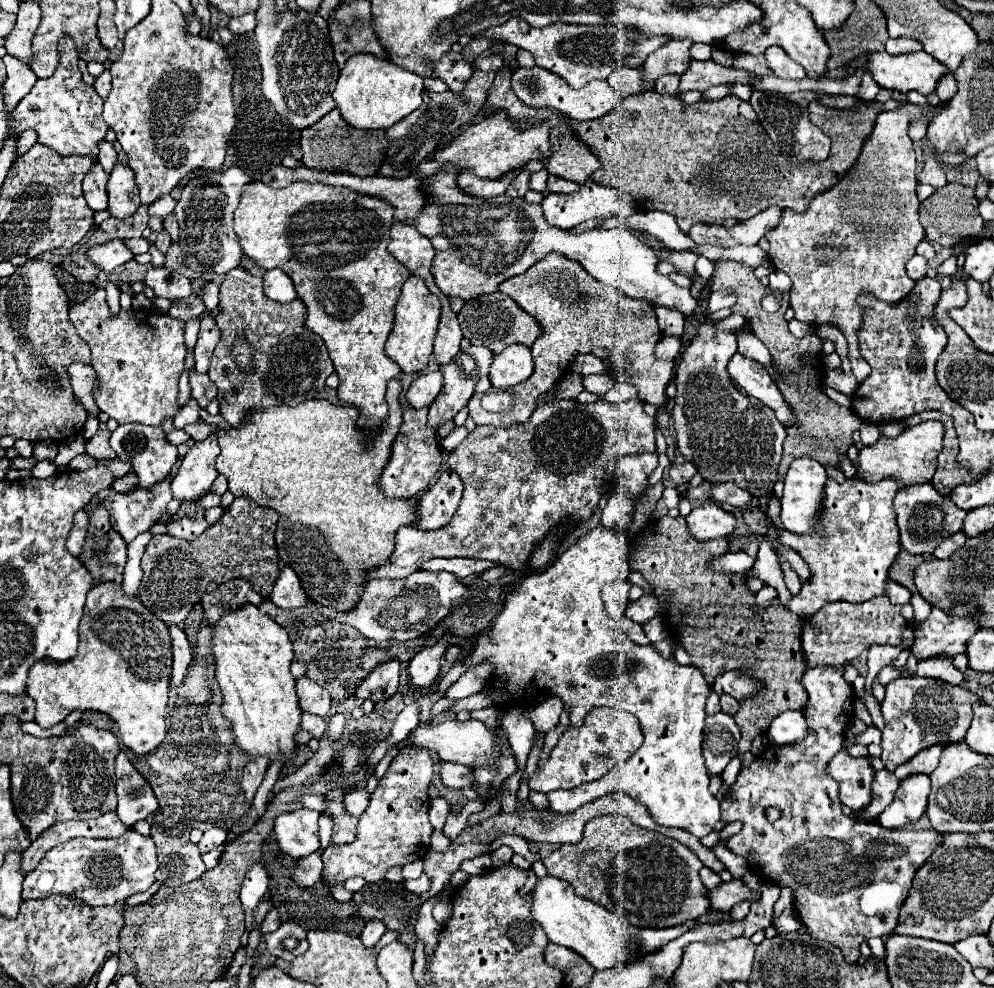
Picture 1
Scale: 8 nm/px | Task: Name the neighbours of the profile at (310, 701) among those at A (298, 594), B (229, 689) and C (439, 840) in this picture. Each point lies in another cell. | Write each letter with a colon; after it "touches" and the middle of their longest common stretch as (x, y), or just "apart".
A: apart
B: touches (297, 695)
C: apart

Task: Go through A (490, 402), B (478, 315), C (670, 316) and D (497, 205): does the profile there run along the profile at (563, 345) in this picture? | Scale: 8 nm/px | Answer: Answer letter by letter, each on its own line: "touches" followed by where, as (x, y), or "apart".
A: touches (498, 412)
B: touches (524, 311)
C: touches (657, 321)
D: touches (585, 270)

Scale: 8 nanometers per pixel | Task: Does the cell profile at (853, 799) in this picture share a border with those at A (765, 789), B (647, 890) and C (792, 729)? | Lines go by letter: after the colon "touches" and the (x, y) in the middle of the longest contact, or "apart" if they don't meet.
A: touches (832, 776)
B: apart
C: apart

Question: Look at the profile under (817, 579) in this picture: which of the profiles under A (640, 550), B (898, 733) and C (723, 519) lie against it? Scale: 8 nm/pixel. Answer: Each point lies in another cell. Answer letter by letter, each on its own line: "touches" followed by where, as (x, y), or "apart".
A: touches (792, 612)
B: apart
C: apart

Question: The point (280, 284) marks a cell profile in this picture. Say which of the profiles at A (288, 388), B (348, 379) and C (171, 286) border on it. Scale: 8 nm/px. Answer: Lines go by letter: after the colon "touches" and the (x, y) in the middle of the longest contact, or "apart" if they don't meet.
A: touches (273, 299)
B: touches (288, 277)
C: apart

